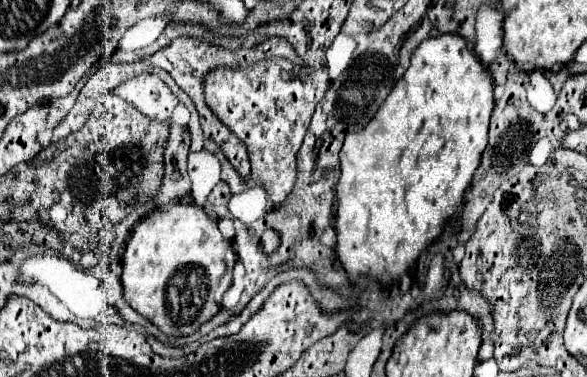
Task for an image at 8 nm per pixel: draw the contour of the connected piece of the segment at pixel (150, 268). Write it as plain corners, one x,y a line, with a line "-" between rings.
172,203
150,211
132,231
126,253
122,257
122,289
128,305
152,321
162,333
172,337
186,337
200,329
222,309
222,297
232,285
232,269
236,253
232,241
228,241
214,219
210,219
202,207
194,203

